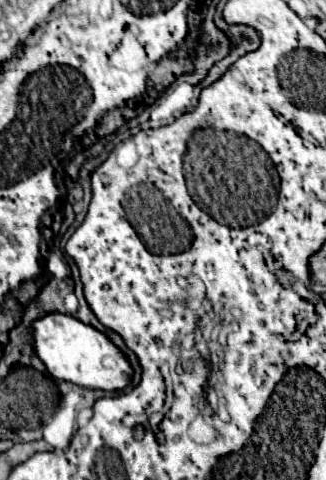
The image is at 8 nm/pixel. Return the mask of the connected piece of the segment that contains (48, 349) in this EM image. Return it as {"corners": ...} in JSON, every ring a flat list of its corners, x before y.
{"corners":[[51,313,33,323,33,341,39,359,55,379,63,379,87,389,121,391,133,377,133,367,119,347,101,331,85,325,77,317]]}

